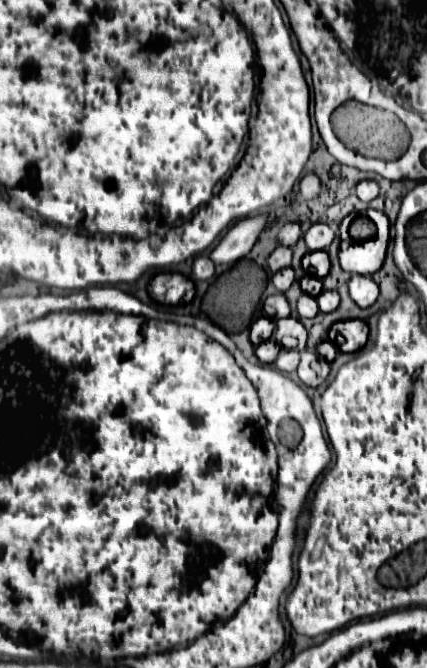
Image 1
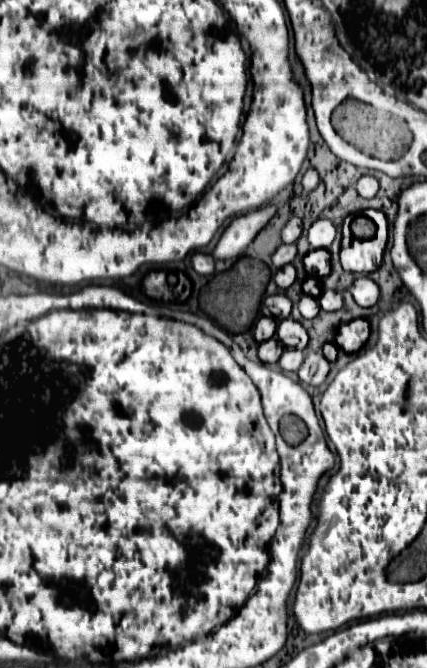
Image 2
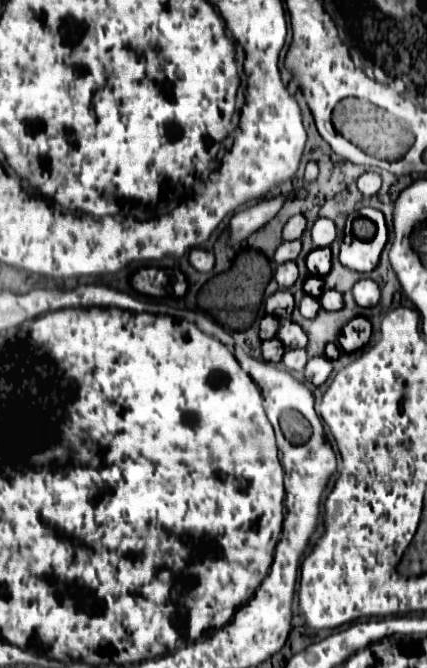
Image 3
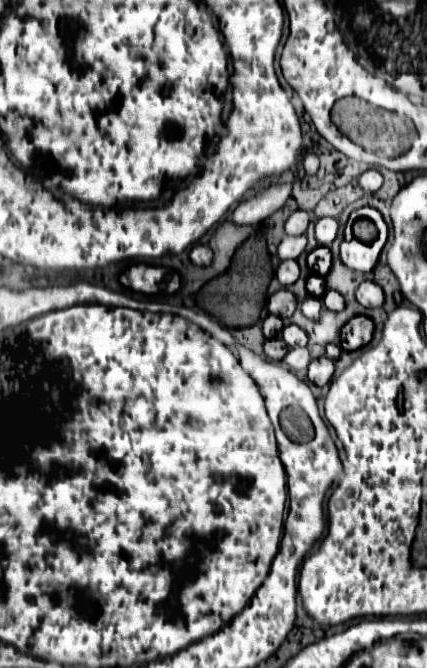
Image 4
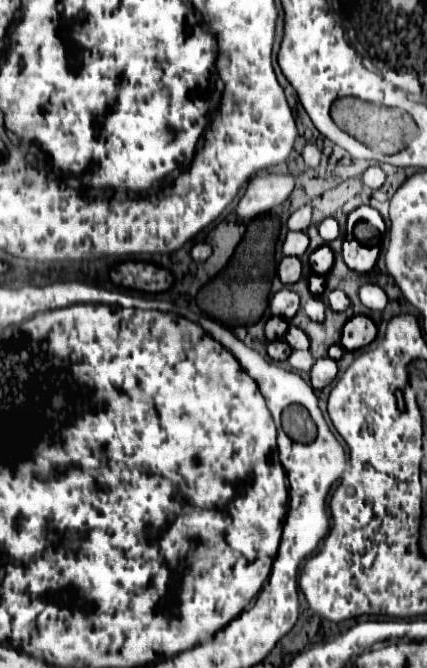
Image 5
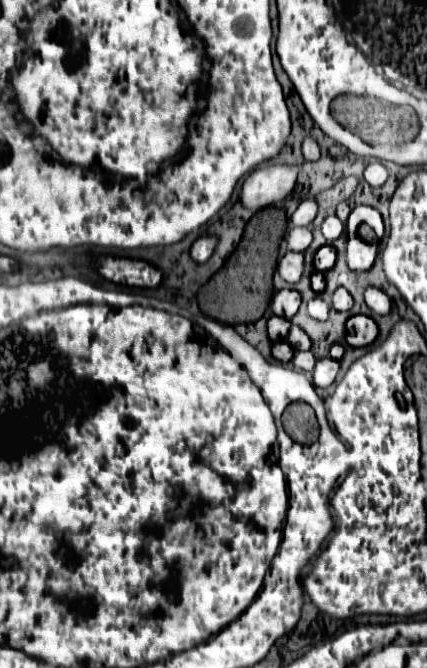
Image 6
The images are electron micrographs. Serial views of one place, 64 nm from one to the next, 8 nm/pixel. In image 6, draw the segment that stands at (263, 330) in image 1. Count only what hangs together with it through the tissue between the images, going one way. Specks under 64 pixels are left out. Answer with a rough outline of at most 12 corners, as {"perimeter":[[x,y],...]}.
{"perimeter":[[280,316],[268,320],[268,336],[272,342],[288,336],[290,320]]}

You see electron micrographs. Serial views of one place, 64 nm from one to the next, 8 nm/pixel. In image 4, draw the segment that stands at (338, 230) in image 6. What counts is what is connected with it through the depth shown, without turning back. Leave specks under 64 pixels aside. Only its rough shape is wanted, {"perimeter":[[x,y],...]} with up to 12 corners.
{"perimeter":[[334,218],[316,222],[316,238],[322,246],[330,246],[338,232]]}

